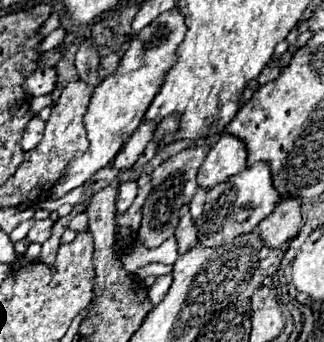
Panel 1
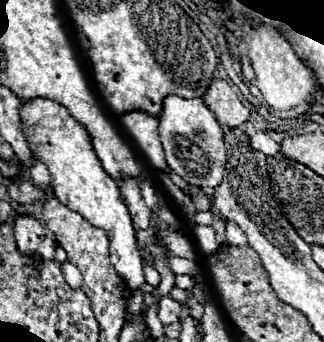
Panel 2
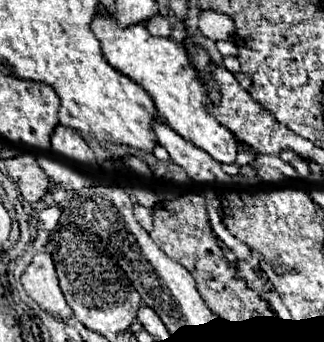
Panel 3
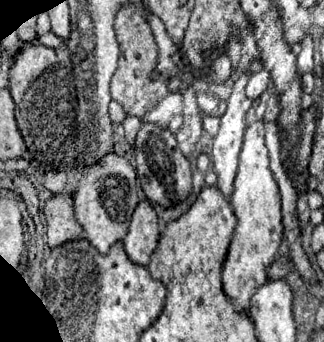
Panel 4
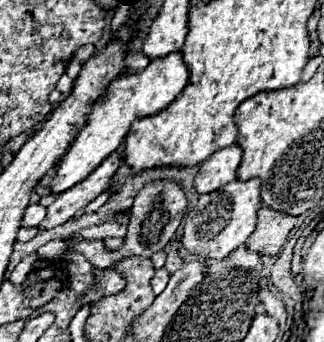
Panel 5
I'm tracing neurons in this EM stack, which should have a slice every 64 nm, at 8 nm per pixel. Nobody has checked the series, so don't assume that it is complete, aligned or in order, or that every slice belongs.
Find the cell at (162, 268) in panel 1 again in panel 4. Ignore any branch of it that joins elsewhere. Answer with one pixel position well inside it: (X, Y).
(171, 105)

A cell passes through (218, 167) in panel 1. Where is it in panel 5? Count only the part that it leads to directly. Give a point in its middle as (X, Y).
(218, 170)

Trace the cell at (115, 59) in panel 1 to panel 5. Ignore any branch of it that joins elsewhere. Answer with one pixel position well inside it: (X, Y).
(136, 62)

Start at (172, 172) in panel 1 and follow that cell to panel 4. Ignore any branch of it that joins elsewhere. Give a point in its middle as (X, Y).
(162, 168)

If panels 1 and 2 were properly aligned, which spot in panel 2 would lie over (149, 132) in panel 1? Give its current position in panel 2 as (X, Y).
(120, 168)

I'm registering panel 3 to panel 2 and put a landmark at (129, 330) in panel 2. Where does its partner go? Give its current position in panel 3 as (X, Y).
(285, 163)

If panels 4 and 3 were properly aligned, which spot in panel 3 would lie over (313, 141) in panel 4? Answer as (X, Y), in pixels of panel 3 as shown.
(266, 113)

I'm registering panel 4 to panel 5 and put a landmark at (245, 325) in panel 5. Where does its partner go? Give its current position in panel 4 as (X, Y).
(21, 128)

